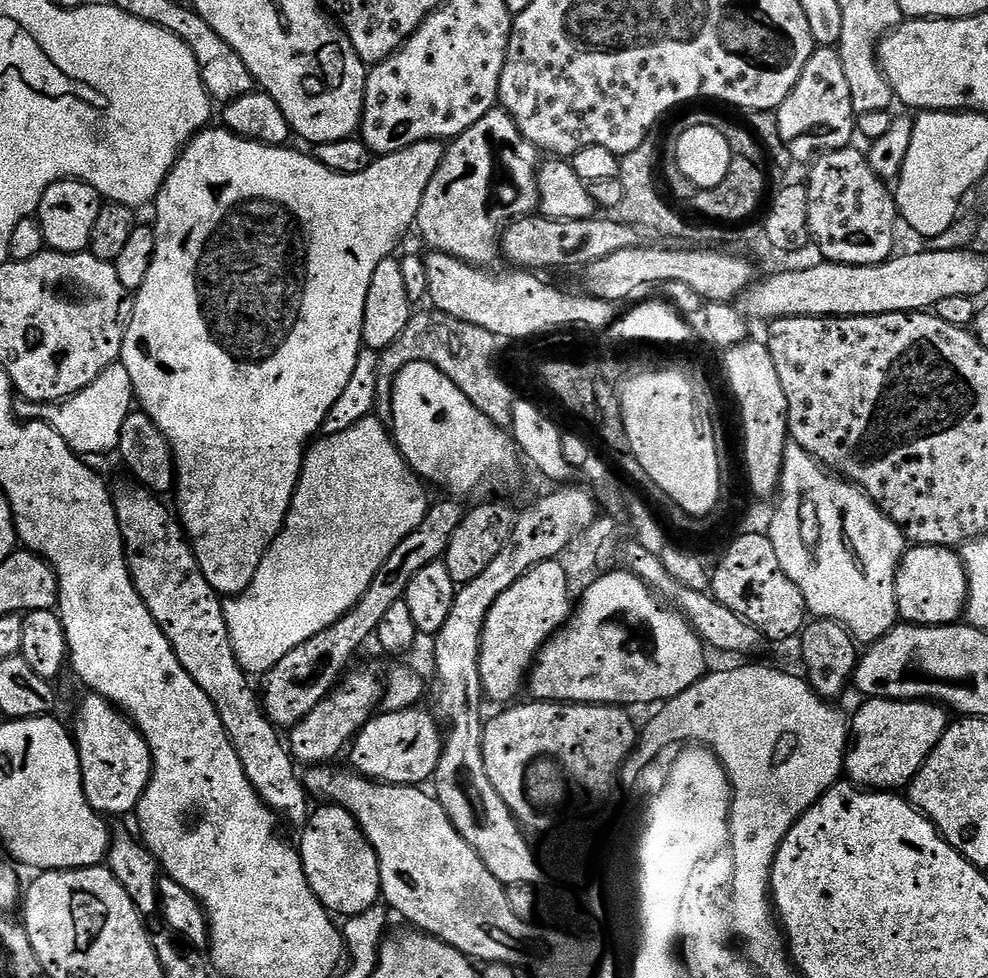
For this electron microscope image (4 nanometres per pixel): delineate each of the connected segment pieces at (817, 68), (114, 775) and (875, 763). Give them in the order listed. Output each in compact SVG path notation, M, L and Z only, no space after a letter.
M817 47L813 51L806 70L802 70L802 78L775 109L775 114L793 161L812 162L826 152L837 152L853 143L852 135L855 137L858 132L858 113L850 98L846 69L835 47Z
M95 694L85 697L76 716L74 739L88 804L105 818L135 813L152 777L152 755L148 743L119 708Z
M871 698L863 701L864 705L856 712L856 717L853 715L850 720L850 747L848 755L844 759L844 772L847 779L851 783L865 790L904 790L912 783L912 779L918 774L918 770L922 770L922 766L926 762L926 758L938 747L940 739L948 732L950 716L941 705L927 700L873 700Z

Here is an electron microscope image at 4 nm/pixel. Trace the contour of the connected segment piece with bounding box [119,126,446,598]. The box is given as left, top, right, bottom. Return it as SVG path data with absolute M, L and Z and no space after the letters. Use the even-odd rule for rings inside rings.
M209 126L187 144L170 170L162 190L156 195L154 262L150 262L146 282L142 282L139 292L135 293L119 363L124 364L130 373L135 403L156 423L158 430L162 430L172 447L172 459L176 461L174 512L188 535L192 553L206 582L210 582L212 589L221 597L238 596L246 590L246 586L250 586L250 582L254 582L254 574L258 574L258 566L266 550L274 538L278 538L300 481L304 453L321 431L331 408L341 398L354 374L364 343L362 322L370 277L378 262L389 259L395 253L392 251L399 246L400 239L408 231L413 231L418 206L422 206L422 194L426 194L426 186L430 186L430 178L434 178L445 151L441 141L423 140L406 150L373 159L372 165L362 170L362 174L338 174L322 166L315 155L295 152L292 146L275 148L236 136L223 126Z

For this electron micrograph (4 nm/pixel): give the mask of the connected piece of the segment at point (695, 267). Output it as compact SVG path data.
M682 246L648 247L620 250L618 254L610 254L610 258L602 258L589 264L586 269L587 291L598 299L624 302L627 296L634 295L639 288L644 288L647 284L657 286L664 282L684 282L696 291L704 302L732 302L743 297L757 279L750 261L743 260L740 256L727 256L724 253L727 251L724 250L709 250L707 247L684 250L682 248L685 247Z

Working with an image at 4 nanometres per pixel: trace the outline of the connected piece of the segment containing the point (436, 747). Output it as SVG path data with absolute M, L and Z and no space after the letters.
M409 706L398 712L381 711L366 722L350 745L351 767L361 776L381 784L423 785L436 775L436 767L444 749L442 729L431 711Z

